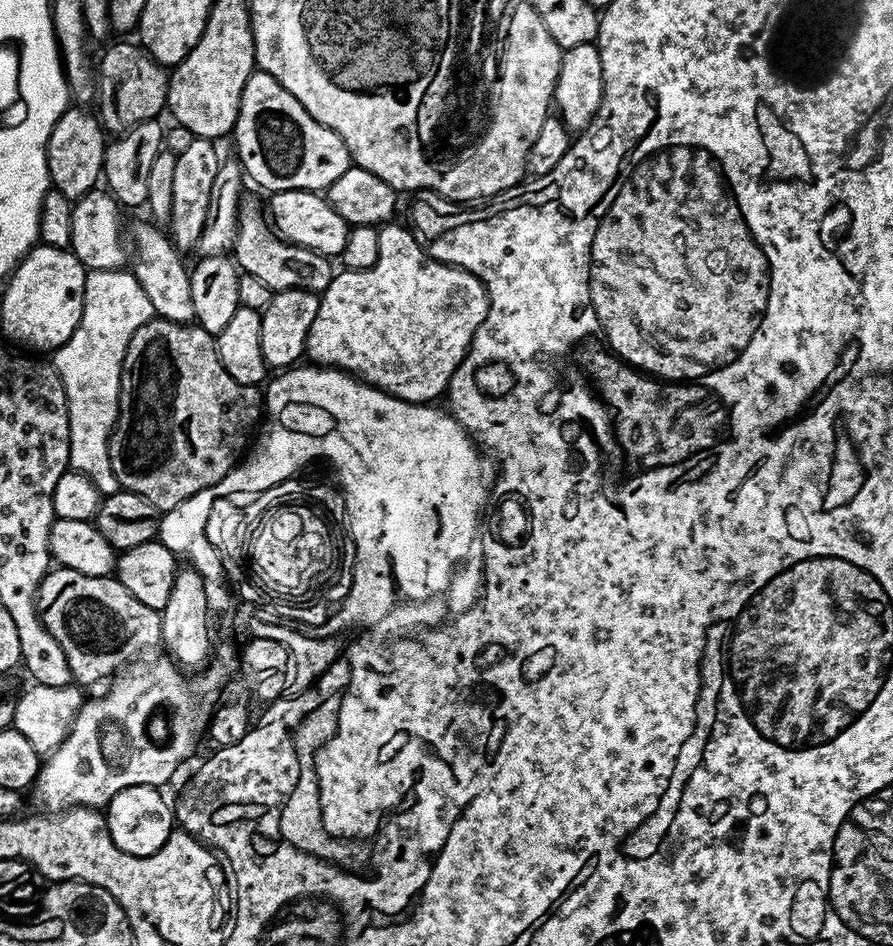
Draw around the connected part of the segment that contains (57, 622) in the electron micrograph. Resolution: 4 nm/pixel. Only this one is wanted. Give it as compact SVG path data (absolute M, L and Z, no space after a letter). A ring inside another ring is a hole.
M53 567L40 583L38 615L46 630L58 638L58 646L66 650L72 679L80 686L115 677L139 652L161 643L160 613L138 602L115 575L91 576L73 568Z

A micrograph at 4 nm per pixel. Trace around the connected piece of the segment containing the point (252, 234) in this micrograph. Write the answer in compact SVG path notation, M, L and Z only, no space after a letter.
M241 199L240 213L236 216L236 243L234 245L234 259L243 275L259 278L266 282L273 292L290 290L291 288L307 288L309 292L322 294L330 286L334 275L333 261L323 256L320 252L314 252L311 248L300 248L297 244L290 244L274 231L269 217L266 215L262 204L256 200Z

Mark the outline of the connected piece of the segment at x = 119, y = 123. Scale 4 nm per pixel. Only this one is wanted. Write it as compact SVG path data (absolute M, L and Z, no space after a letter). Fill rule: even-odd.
M112 44L100 60L100 108L98 115L105 133L123 134L147 120L157 119L166 108L170 72L156 63L143 47Z

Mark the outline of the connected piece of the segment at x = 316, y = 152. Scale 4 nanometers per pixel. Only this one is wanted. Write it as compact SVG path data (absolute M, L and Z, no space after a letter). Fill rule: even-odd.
M254 70L242 90L240 109L236 119L234 137L236 136L236 152L238 163L246 173L247 179L256 184L261 184L268 194L273 192L285 192L286 190L298 190L299 192L323 193L350 166L348 147L342 142L342 138L334 130L330 130L310 115L276 79L270 74Z

